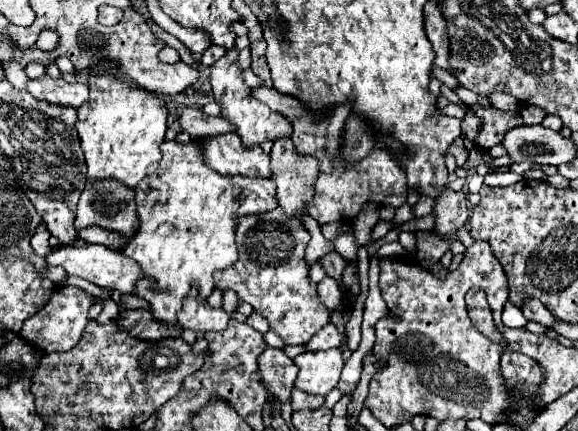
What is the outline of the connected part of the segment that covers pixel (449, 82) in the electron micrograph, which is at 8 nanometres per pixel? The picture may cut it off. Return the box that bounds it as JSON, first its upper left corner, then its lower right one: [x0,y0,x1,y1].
[431,65,457,87]

